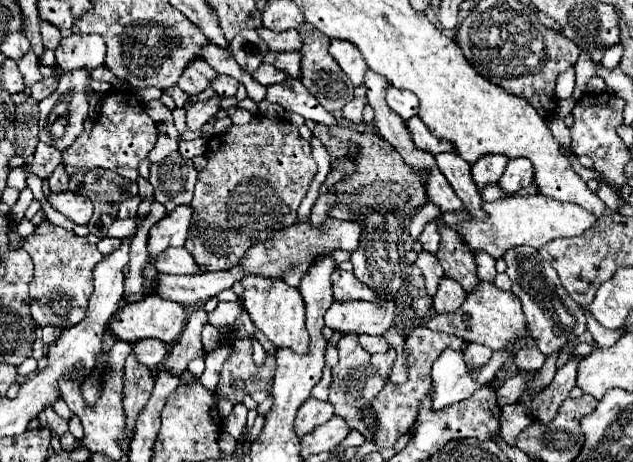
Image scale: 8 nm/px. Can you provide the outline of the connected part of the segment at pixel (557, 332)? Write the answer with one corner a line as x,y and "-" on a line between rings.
517,247
515,251
507,251
503,257
507,263
507,275
513,281
513,293
523,301
523,311
527,317
527,329
537,343
537,349
543,355
551,355
561,349
569,339
577,339
587,331
587,321
581,305
577,305
565,291
559,281
557,271
547,263
537,249
533,247

